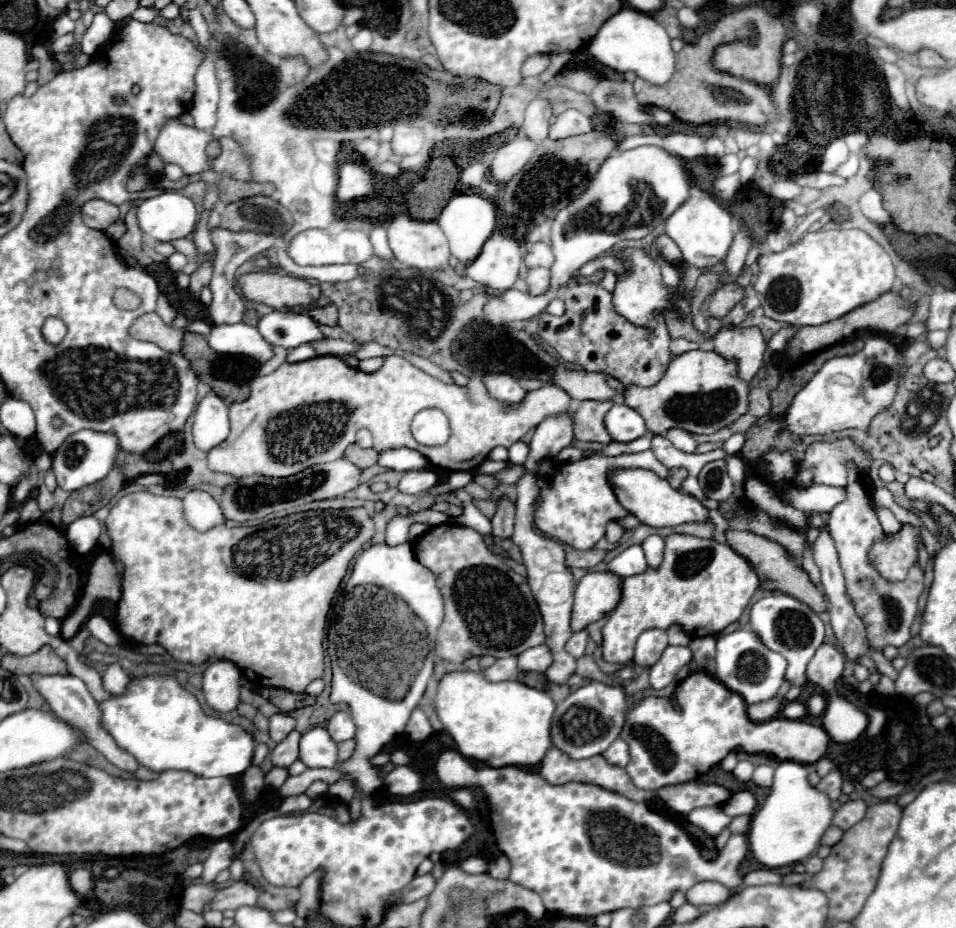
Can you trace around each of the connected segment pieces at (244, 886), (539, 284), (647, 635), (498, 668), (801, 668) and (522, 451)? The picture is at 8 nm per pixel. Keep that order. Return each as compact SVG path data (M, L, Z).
M238 880L230 884L228 888L220 890L218 896L206 906L212 910L236 910L240 906L260 906L258 904L258 892L254 886L250 886L244 880Z
M530 268L526 272L526 284L530 294L542 294L550 286L550 270L548 268Z
M646 630L646 632L642 632L638 642L636 642L634 664L638 664L638 666L656 664L666 646L668 646L668 638L666 638L664 630Z
M516 656L510 658L500 658L496 660L494 666L490 666L488 670L484 670L484 676L492 682L500 682L500 680L510 680L516 678L520 670L516 670Z
M772 592L770 596L758 600L752 606L750 612L750 624L748 624L758 638L770 648L780 652L786 660L788 660L788 668L786 668L786 678L794 684L794 686L802 686L806 684L806 666L810 662L810 658L814 656L816 648L824 642L824 624L818 618L818 614L814 610L810 610L804 602L782 594L782 592Z
M516 442L510 450L508 450L508 460L512 464L524 464L528 458L528 446L524 442Z

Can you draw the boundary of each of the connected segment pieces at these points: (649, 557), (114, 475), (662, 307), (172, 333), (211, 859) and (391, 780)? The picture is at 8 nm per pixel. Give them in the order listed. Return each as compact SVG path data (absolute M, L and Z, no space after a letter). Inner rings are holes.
M650 536L644 540L642 544L644 548L644 554L646 554L646 562L648 562L648 568L658 568L662 558L664 558L664 540L660 536Z
M118 466L116 470L110 472L108 478L72 492L62 510L64 526L70 526L74 520L78 520L82 516L90 516L98 508L106 506L110 502L110 498L122 490L124 482L126 482L126 478L122 474L122 468Z
M624 248L624 250L616 250L616 252L608 252L614 258L620 260L622 264L622 272L616 274L616 288L612 292L612 304L616 306L616 312L626 318L628 322L632 322L634 326L640 326L644 330L654 330L658 326L656 322L656 312L666 314L672 308L678 308L682 302L690 302L690 290L684 290L682 280L684 280L684 266L678 266L680 272L680 284L676 288L670 288L664 284L662 274L660 274L660 256L648 254L642 248Z
M156 312L144 314L132 324L132 336L136 336L138 340L154 342L162 350L174 352L174 354L178 354L178 350L182 346L182 334L184 332L186 332L186 328L178 330L178 328L168 326L166 322L162 322Z
M226 838L214 842L212 852L210 852L210 856L206 858L206 862L204 862L202 882L204 882L204 884L212 884L214 878L216 878L222 870L226 870L226 868L232 864L232 860L234 860L232 842L226 840Z
M396 766L392 772L384 776L384 786L394 796L412 796L424 784L422 778L418 778L418 774L410 766Z

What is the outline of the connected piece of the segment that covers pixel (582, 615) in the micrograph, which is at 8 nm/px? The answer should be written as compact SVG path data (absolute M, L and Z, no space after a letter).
M586 572L576 586L572 630L584 630L588 624L604 618L620 602L622 576L612 572Z

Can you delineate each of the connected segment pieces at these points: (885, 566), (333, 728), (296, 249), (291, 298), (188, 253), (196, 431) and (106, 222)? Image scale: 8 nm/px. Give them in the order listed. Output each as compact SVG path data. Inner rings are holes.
M902 524L898 532L884 534L884 538L876 540L868 558L876 570L880 570L882 578L888 578L888 582L900 582L908 576L908 570L918 564L920 542L922 530L914 524Z
M336 712L328 720L328 732L330 732L330 736L332 736L334 742L352 740L354 734L356 734L356 724L354 724L350 712Z
M326 230L300 232L290 242L290 256L296 264L364 264L374 258L374 248L366 232L342 230L328 234Z
M250 272L238 278L236 282L246 296L246 300L262 302L272 308L292 308L310 304L320 296L320 288L316 284L310 286L304 278L282 276L278 272Z
M178 238L178 240L172 240L170 242L180 254L184 254L188 260L192 260L198 252L196 252L196 246L194 246L194 242L190 240L190 238Z
M212 390L198 402L198 408L194 412L194 424L192 424L192 436L194 444L208 452L214 446L222 444L230 434L228 428L228 402L224 402L218 394Z
M90 200L90 202L86 202L82 212L84 212L84 216L82 216L84 222L90 228L96 228L96 230L106 230L110 224L120 220L118 206L114 206L110 202L104 202L104 200Z

